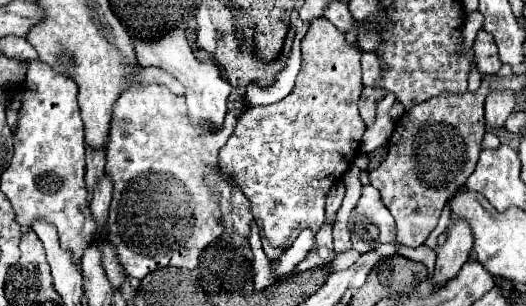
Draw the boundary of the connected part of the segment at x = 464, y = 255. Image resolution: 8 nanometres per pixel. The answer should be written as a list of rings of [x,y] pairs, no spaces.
[[[454,221],[454,225],[448,223],[446,235],[446,243],[442,247],[436,247],[436,283],[446,283],[456,277],[458,269],[470,259],[474,245],[474,235],[470,233],[470,225],[466,225],[466,221]]]

